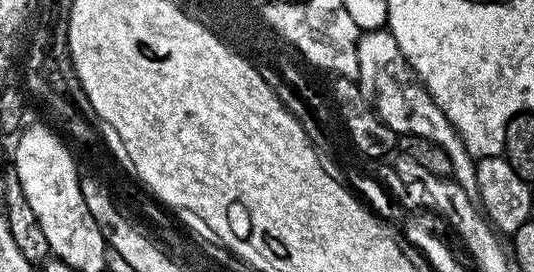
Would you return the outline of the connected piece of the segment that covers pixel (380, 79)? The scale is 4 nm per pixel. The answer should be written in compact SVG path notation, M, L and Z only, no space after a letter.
M389 30L363 32L357 42L357 66L359 67L359 88L363 97L371 103L375 113L386 122L400 137L420 136L437 142L449 154L453 162L451 176L454 183L460 184L469 194L469 198L478 201L476 159L465 150L463 140L455 135L455 127L449 122L446 114L433 102L431 95L415 76L409 62L401 54L393 34Z

